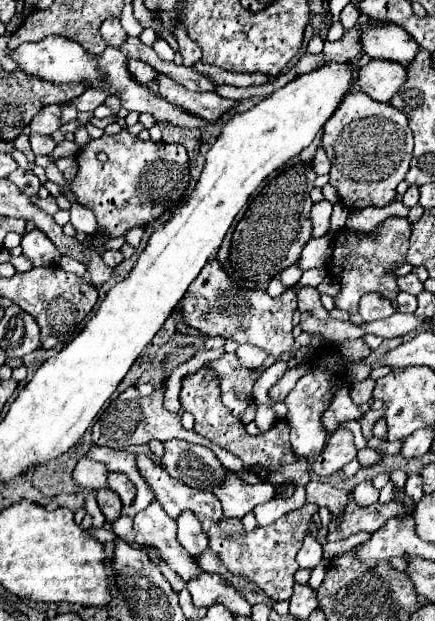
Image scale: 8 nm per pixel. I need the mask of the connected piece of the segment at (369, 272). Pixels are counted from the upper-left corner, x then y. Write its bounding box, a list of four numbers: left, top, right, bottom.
[329,216,411,314]

